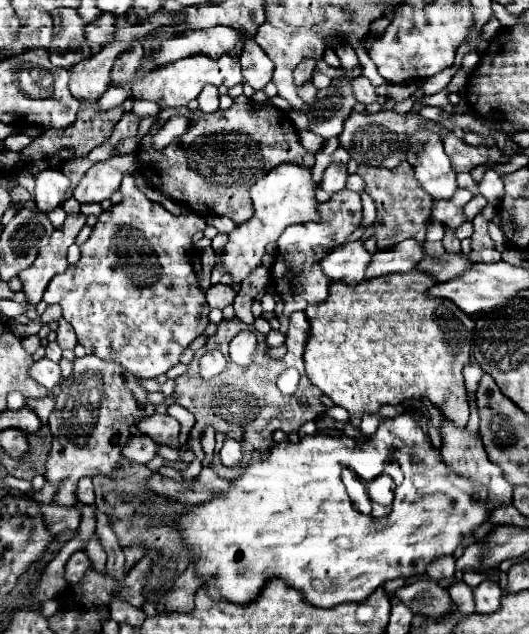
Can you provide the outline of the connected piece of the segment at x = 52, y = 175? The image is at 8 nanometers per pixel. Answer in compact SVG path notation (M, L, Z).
M47 168L43 172L37 174L35 178L35 198L37 198L37 208L41 212L51 212L55 210L61 200L63 194L71 188L71 180L55 168Z

